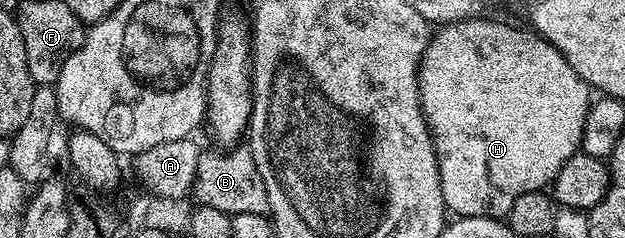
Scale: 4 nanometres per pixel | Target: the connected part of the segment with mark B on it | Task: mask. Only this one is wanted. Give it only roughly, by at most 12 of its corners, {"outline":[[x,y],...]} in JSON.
{"outline":[[250,147],[200,151],[193,196],[230,217],[264,214]]}

